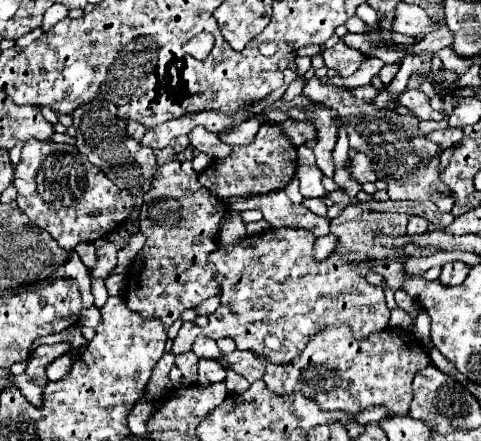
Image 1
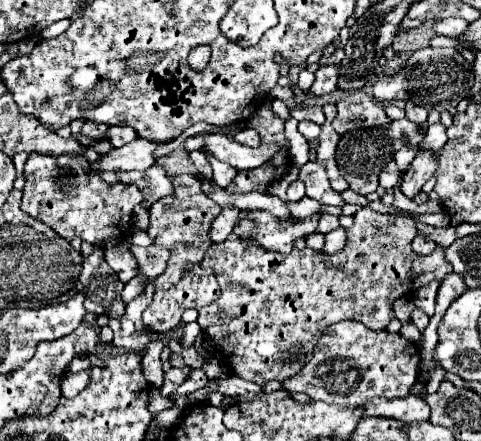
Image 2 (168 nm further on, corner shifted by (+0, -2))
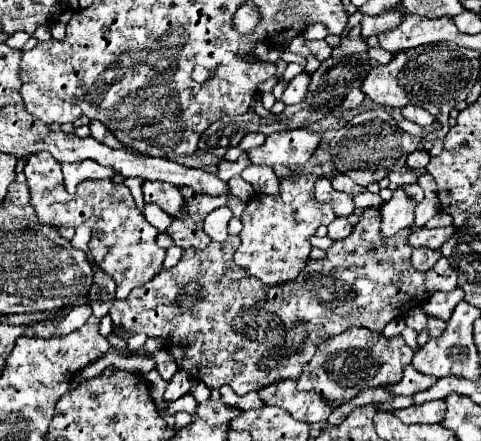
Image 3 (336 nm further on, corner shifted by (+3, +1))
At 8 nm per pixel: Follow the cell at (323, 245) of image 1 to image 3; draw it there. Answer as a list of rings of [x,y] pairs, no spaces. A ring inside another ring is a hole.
[[[337,217],[337,219],[335,219],[327,229],[329,229],[327,237],[333,239],[333,241],[339,241],[339,239],[345,239],[345,237],[351,233],[353,225],[351,225],[345,217]]]

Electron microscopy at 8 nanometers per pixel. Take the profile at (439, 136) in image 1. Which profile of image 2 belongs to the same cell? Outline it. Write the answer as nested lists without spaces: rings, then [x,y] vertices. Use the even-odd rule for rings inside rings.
[[[418,152],[400,182],[400,192],[412,200],[420,192],[424,182],[434,176],[434,172],[436,172],[434,152]]]

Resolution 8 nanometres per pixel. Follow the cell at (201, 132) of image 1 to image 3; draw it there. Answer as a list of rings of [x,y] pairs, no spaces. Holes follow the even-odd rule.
[[[293,129],[273,133],[263,145],[245,151],[253,165],[285,165],[297,169],[309,161],[315,147],[319,145],[319,135],[309,129]]]

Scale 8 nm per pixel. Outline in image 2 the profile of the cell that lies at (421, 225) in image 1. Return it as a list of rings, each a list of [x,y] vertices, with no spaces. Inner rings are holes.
[[[418,234],[416,238],[414,238],[414,252],[416,254],[424,254],[424,256],[428,256],[428,252],[432,252],[436,248],[436,244],[432,244],[432,242],[428,242],[426,240],[426,236],[422,236],[422,234]]]

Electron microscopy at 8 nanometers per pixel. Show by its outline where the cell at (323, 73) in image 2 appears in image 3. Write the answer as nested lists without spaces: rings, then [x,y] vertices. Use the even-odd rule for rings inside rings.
[[[301,73],[293,81],[289,81],[289,85],[287,85],[285,93],[283,93],[283,103],[291,105],[291,103],[303,101],[305,95],[307,95],[309,83],[311,83],[311,75],[309,73]]]

